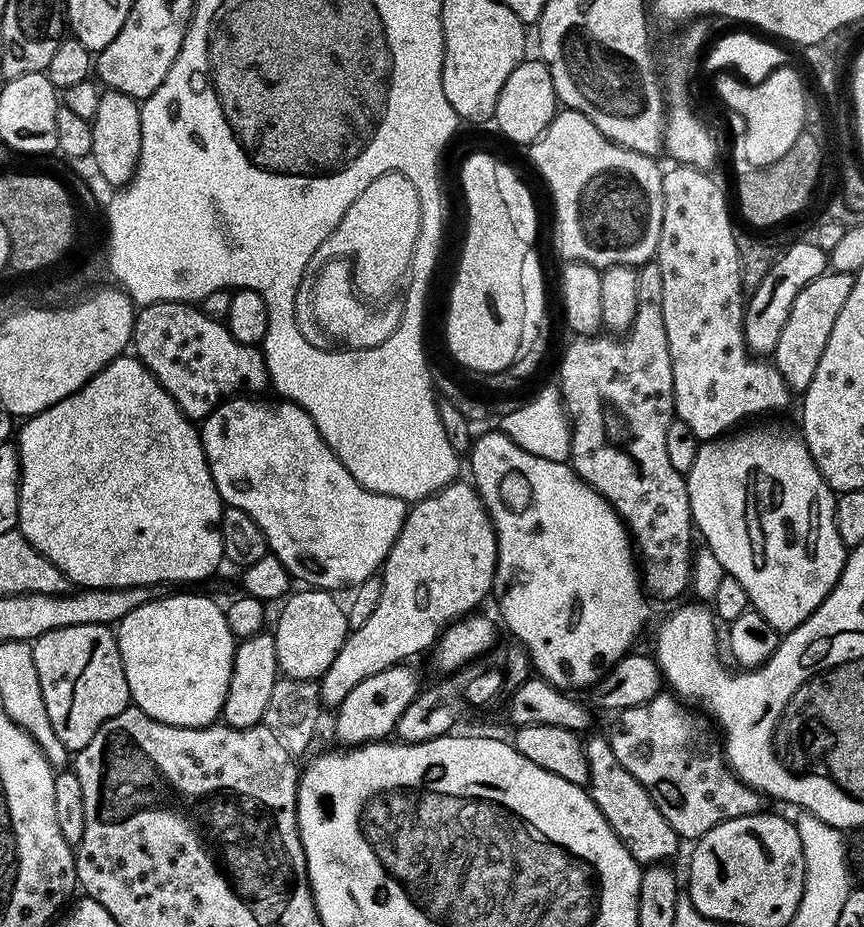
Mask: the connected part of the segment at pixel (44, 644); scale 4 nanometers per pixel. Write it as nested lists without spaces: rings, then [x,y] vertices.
[[[107,624],[66,626],[42,634],[31,641],[31,646],[34,667],[38,669],[38,682],[42,682],[42,702],[46,702],[46,715],[54,726],[54,734],[58,734],[62,746],[66,746],[69,753],[81,752],[107,720],[122,714],[122,710],[130,706],[128,683],[115,631]]]

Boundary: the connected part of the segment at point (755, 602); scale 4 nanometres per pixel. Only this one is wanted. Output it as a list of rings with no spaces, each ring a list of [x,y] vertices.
[[[756,428],[753,432],[744,432],[741,436],[729,435],[727,438],[717,438],[701,443],[696,449],[694,466],[686,473],[688,481],[688,493],[690,494],[690,506],[692,507],[692,523],[695,531],[704,535],[712,556],[724,567],[727,575],[738,578],[748,595],[748,603],[770,626],[774,626],[777,632],[787,634],[806,622],[810,614],[814,614],[816,607],[830,594],[833,586],[840,581],[840,575],[844,569],[846,559],[846,545],[836,529],[836,496],[832,487],[822,478],[818,466],[812,461],[812,455],[808,447],[804,445],[799,435],[791,436],[788,432],[775,432],[772,428]]]

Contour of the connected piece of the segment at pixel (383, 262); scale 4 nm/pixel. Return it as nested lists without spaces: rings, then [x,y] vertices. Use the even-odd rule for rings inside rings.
[[[401,172],[379,175],[347,207],[342,222],[310,258],[309,269],[319,270],[332,260],[350,262],[356,292],[368,302],[387,301],[387,296],[399,286],[400,279],[409,275],[421,220],[422,206],[417,187]]]

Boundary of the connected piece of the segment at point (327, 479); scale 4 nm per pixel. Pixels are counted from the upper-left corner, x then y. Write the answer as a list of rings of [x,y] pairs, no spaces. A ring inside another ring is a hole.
[[[233,398],[225,400],[223,404],[219,404],[202,421],[198,431],[200,441],[204,447],[204,453],[208,459],[208,469],[214,478],[214,486],[218,490],[221,501],[227,507],[242,510],[246,514],[250,514],[250,518],[254,518],[254,522],[260,527],[262,534],[266,538],[269,553],[276,555],[281,560],[282,566],[289,572],[293,581],[305,580],[308,583],[305,585],[311,586],[316,590],[337,590],[336,588],[348,587],[348,589],[351,589],[366,578],[375,576],[381,571],[384,559],[390,554],[390,550],[404,525],[404,519],[408,517],[409,505],[405,500],[397,496],[372,492],[369,488],[363,488],[354,478],[354,474],[350,474],[350,470],[346,470],[344,463],[336,457],[334,450],[322,438],[318,426],[310,418],[310,414],[306,414],[306,410],[300,408],[297,404],[291,402],[279,403],[263,404],[260,398]]]

